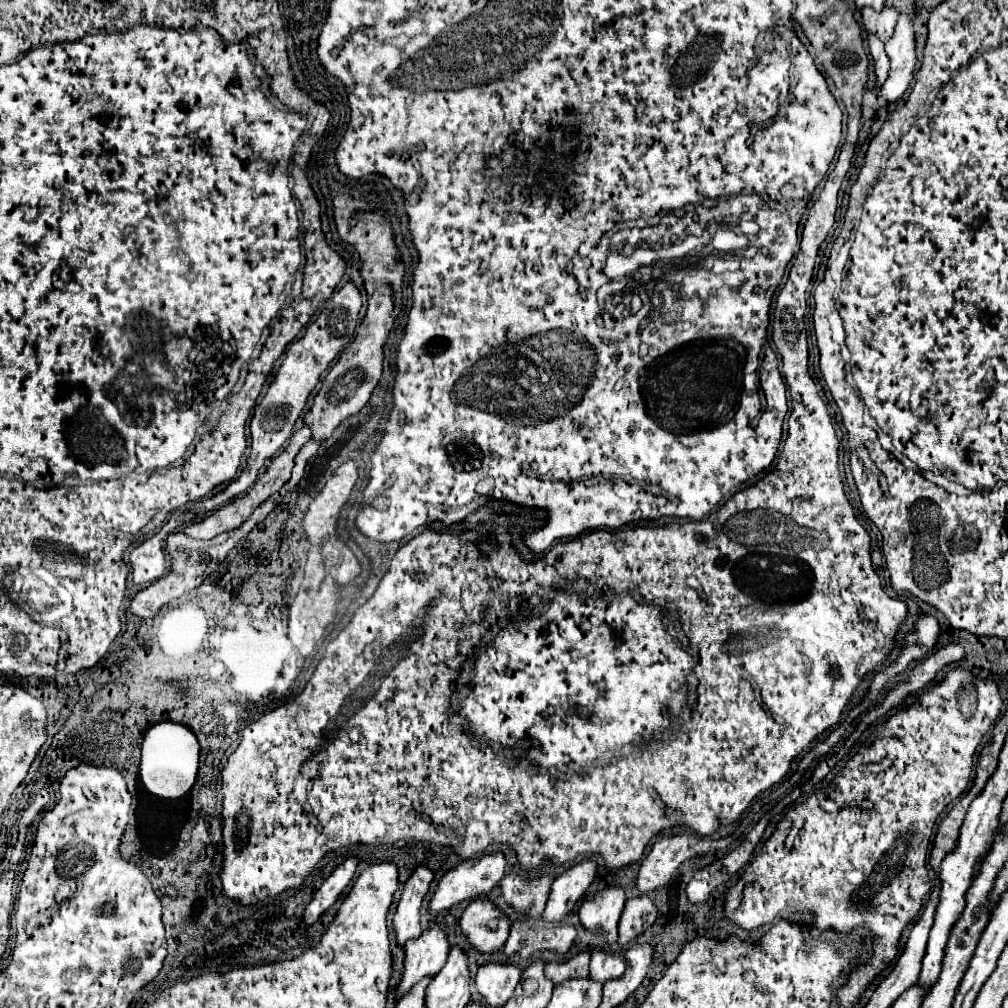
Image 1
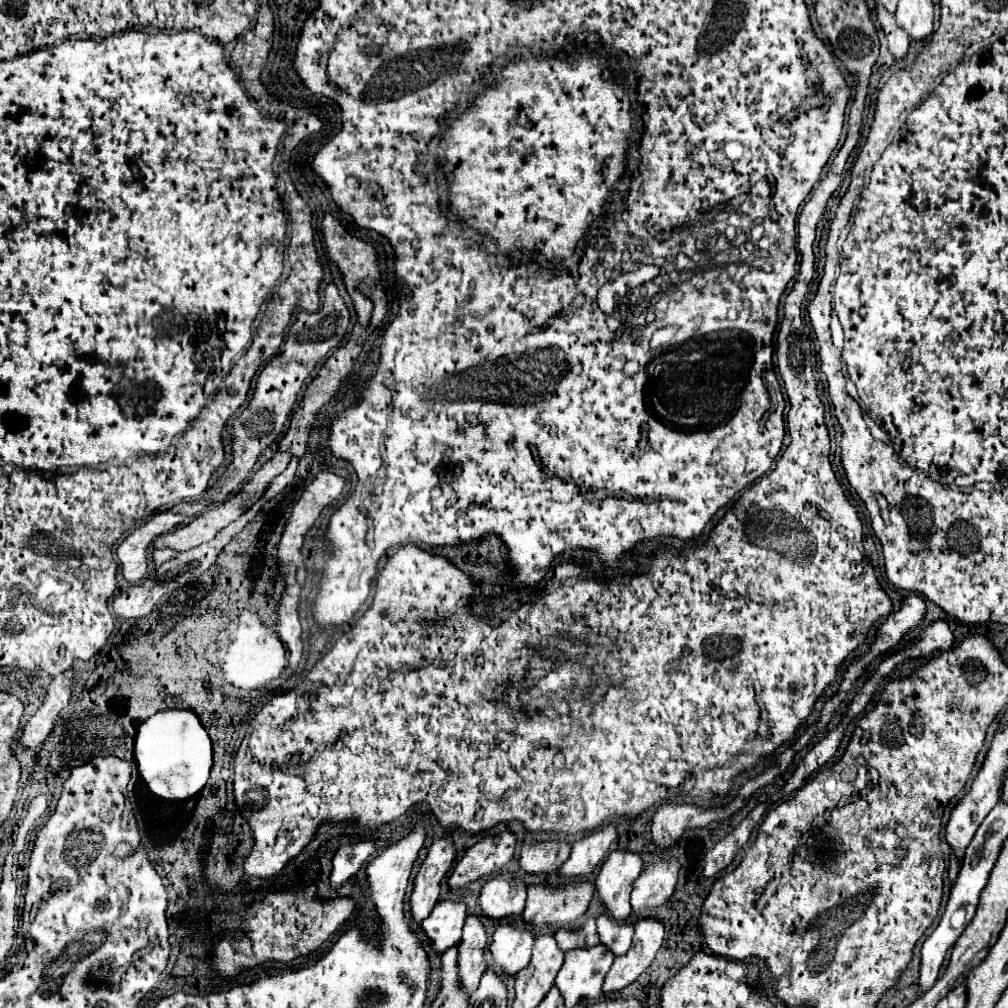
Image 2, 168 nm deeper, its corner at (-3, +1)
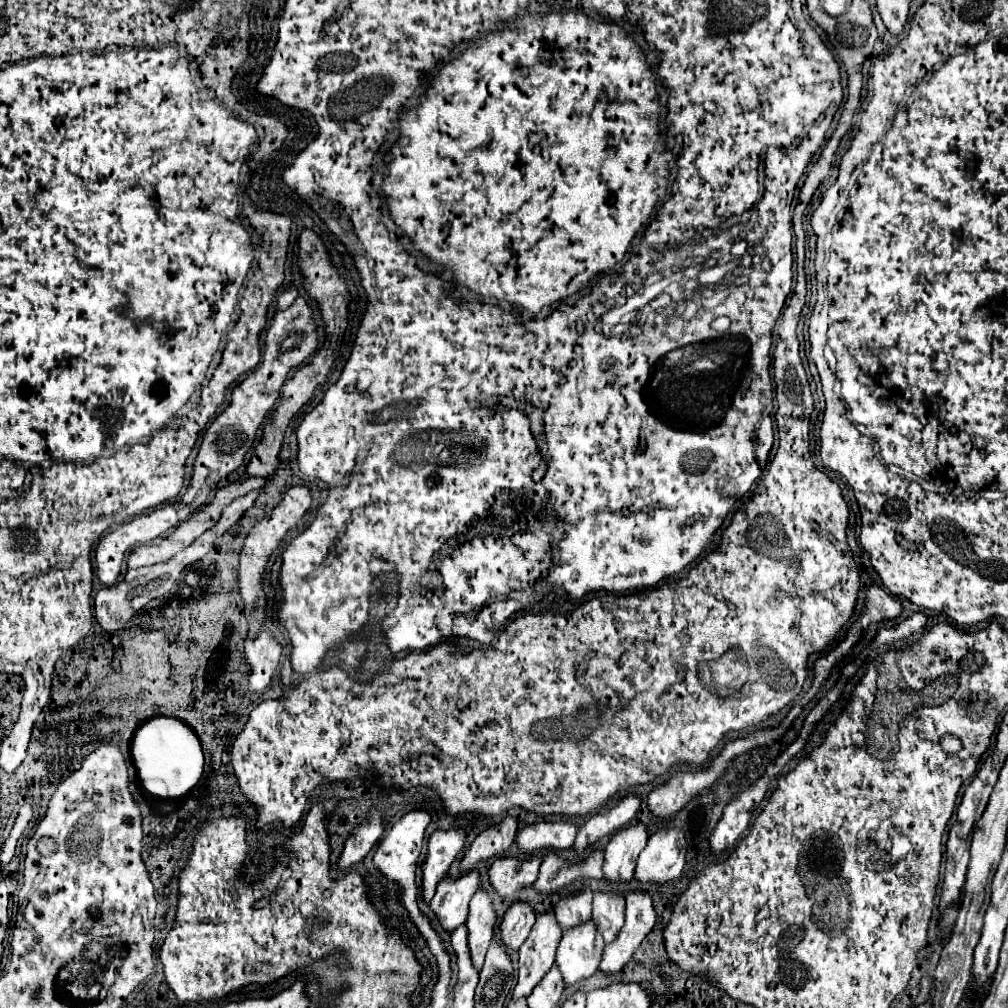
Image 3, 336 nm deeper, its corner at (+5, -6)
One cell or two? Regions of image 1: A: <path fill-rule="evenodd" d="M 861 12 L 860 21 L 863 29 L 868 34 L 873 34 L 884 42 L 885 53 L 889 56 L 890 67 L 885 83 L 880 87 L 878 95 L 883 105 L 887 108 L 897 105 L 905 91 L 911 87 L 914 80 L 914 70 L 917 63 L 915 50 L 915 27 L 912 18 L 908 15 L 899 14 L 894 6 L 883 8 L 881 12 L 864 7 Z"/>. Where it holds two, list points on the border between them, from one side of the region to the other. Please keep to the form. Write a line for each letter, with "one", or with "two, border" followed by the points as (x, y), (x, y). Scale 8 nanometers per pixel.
A: two, border (899, 14), (892, 34), (884, 42)

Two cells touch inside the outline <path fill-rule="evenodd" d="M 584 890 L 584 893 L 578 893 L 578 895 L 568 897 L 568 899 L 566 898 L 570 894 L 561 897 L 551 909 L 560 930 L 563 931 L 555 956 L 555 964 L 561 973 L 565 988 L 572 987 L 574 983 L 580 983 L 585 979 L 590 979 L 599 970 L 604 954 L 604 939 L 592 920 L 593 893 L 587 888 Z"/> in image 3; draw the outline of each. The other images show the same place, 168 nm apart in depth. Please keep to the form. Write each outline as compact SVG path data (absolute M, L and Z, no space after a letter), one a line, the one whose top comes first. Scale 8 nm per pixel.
M587 888L584 890L584 893L578 893L568 899L566 898L570 894L561 897L552 907L551 911L554 912L561 931L566 932L592 920L593 893Z
M593 920L563 932L555 956L565 988L590 979L600 968L605 942Z

